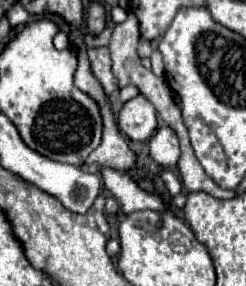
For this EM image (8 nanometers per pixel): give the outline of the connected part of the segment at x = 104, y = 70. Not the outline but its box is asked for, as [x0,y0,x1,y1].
[87,46,119,96]

